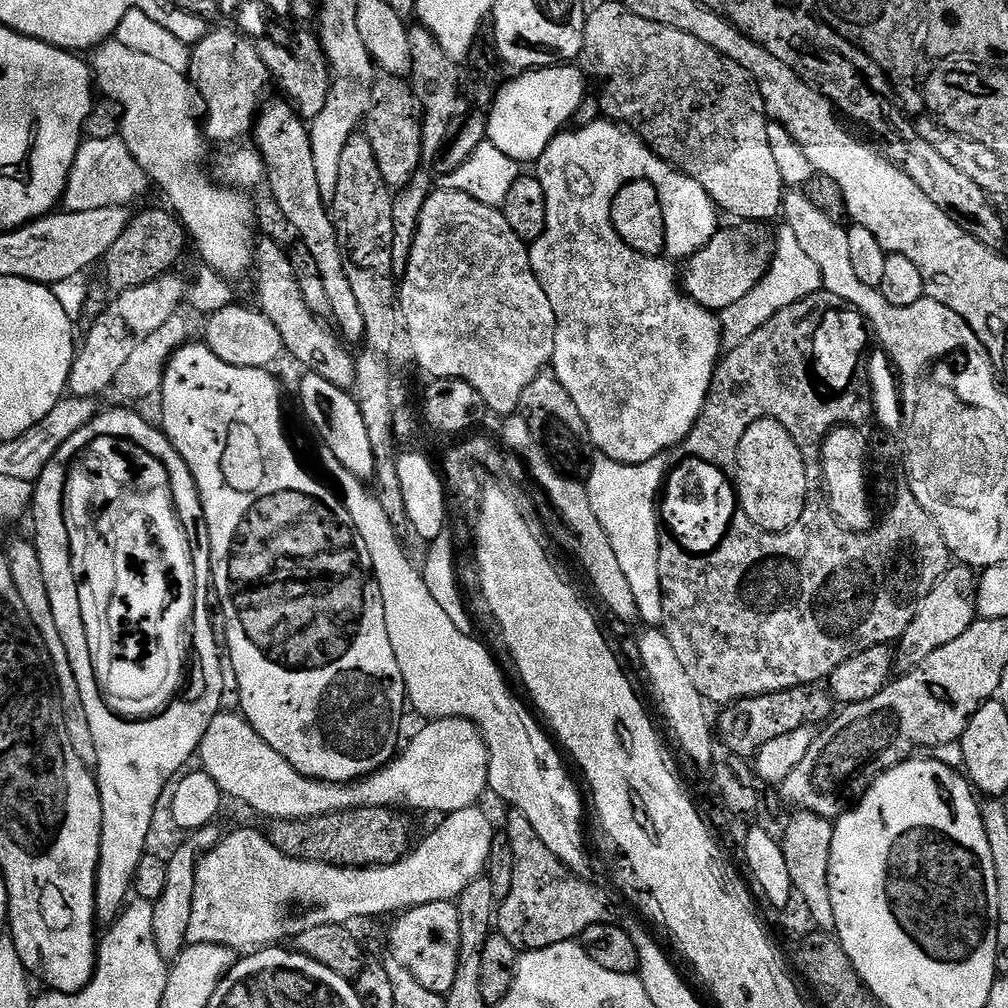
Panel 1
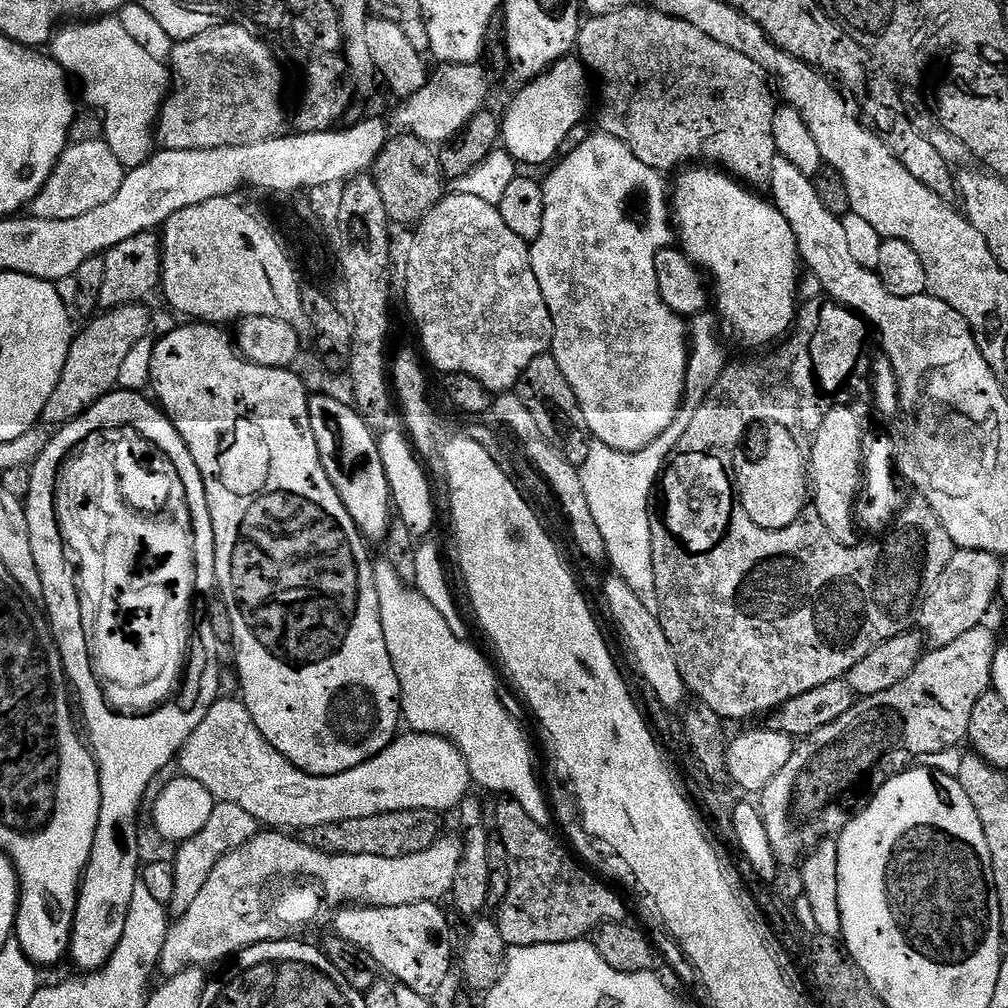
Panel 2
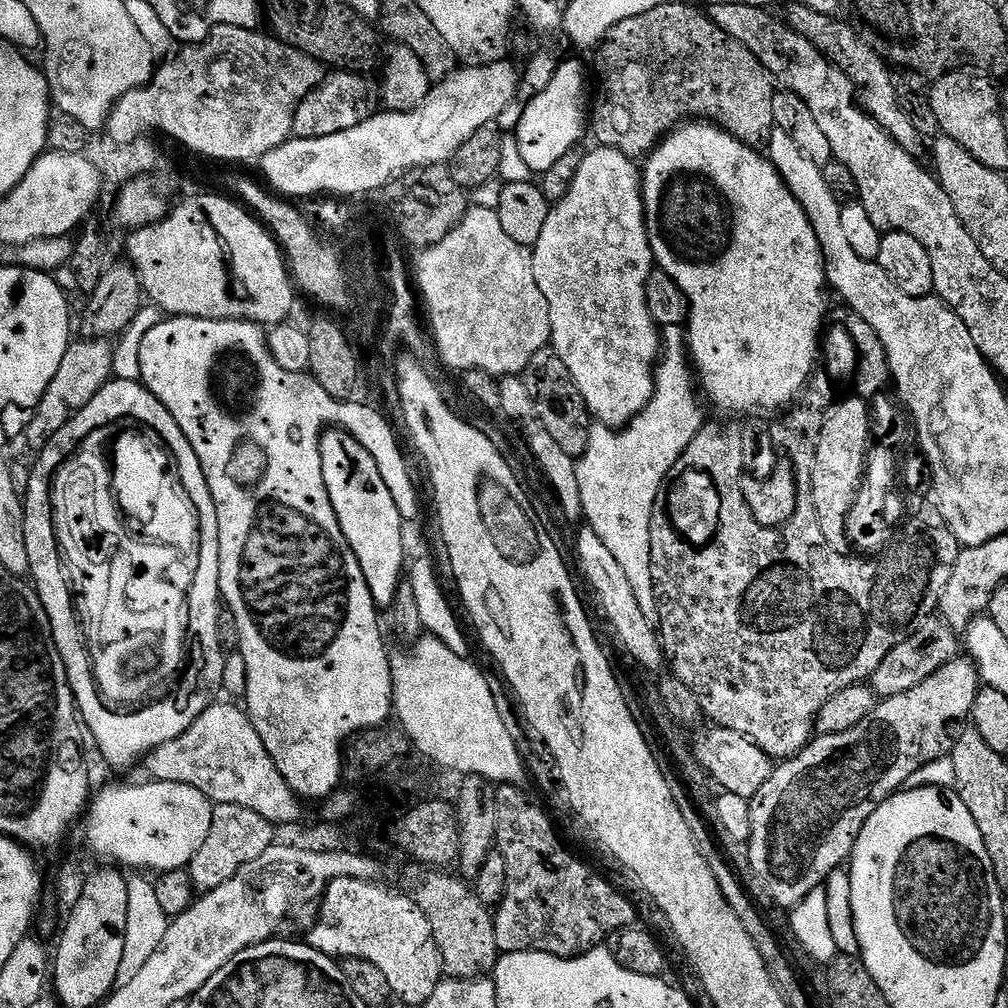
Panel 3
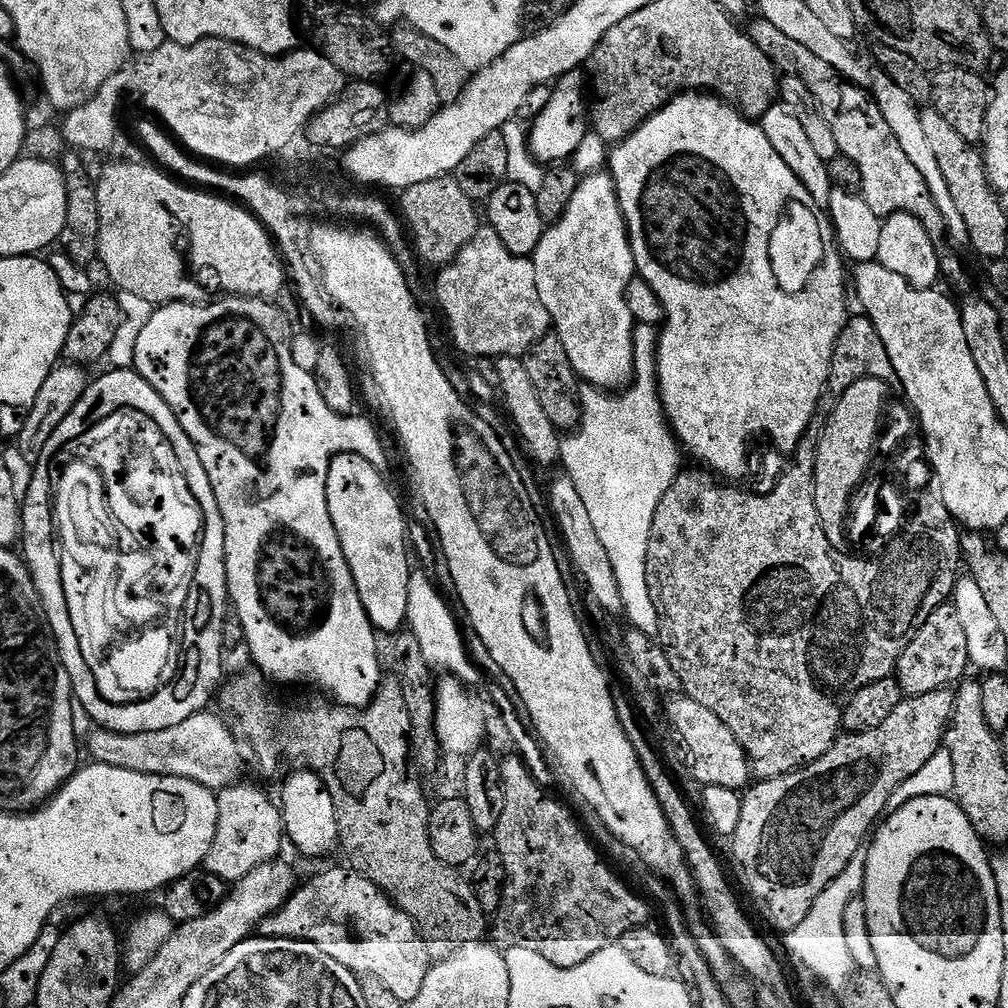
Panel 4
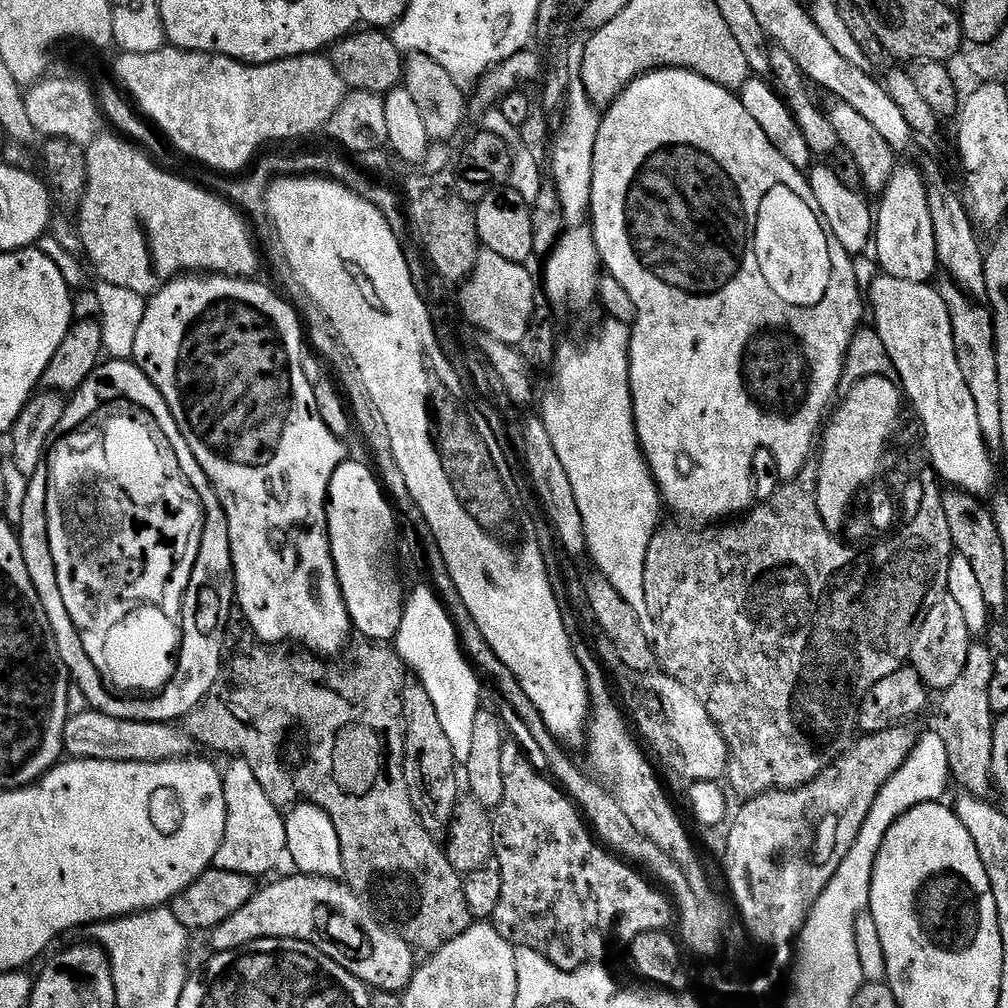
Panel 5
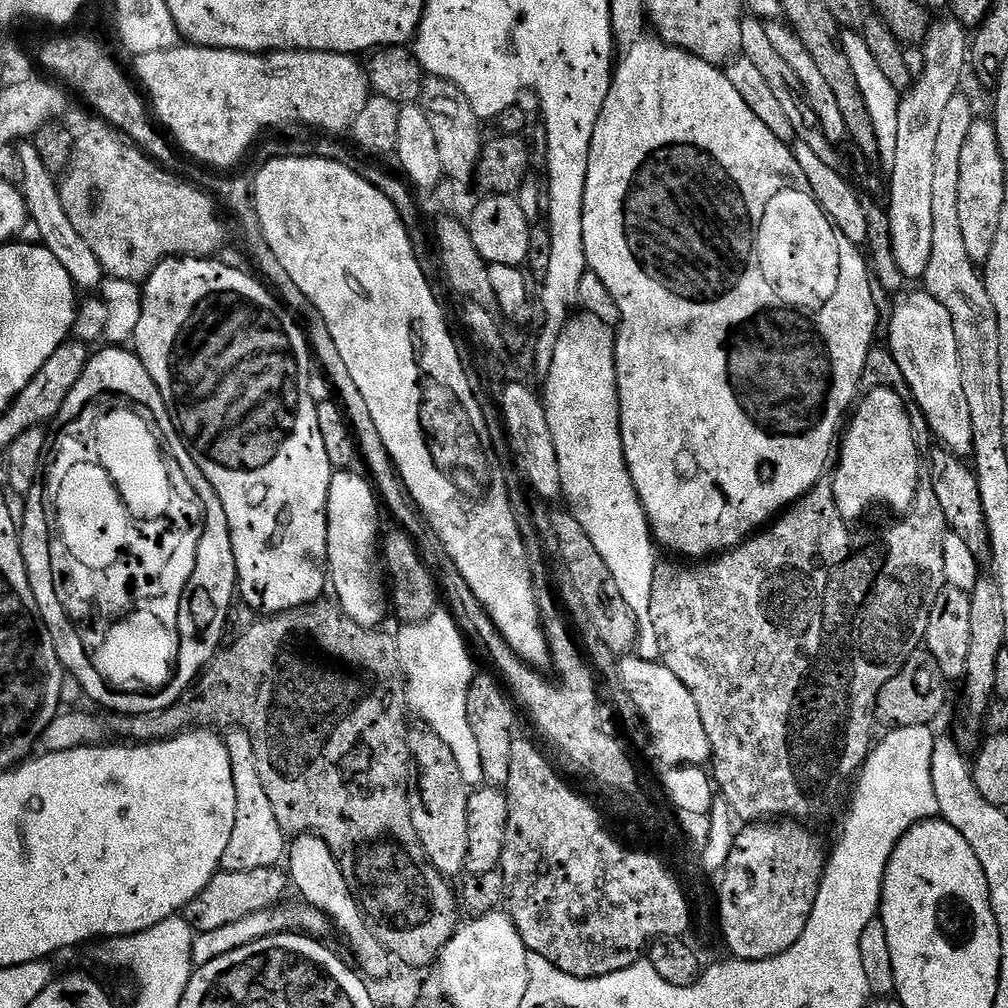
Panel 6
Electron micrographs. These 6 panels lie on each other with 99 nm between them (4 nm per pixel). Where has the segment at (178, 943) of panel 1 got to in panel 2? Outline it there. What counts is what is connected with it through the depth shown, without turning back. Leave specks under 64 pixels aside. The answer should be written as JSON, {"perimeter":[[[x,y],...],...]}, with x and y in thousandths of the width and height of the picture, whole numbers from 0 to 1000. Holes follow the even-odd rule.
{"perimeter":[[[215,796],[208,808],[208,815],[204,815],[204,819],[192,831],[182,834],[176,840],[179,842],[175,845],[175,853],[170,854],[173,863],[173,891],[169,898],[170,908],[177,911],[185,907],[185,903],[188,903],[188,895],[192,895],[200,879],[204,879],[204,873],[208,871],[212,859],[216,859],[216,855],[220,855],[220,851],[231,841],[239,841],[255,827],[256,814],[248,808],[244,808],[240,800],[232,800],[232,796]]]}

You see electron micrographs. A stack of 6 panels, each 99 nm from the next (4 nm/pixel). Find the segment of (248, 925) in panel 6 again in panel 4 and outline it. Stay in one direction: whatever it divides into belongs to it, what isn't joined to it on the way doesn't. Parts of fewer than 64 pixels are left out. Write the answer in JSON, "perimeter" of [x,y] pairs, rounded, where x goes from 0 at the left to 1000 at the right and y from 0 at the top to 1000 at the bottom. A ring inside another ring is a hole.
{"perimeter":[[[348,859],[341,861],[325,861],[318,869],[297,878],[290,890],[275,903],[272,908],[265,909],[258,916],[256,925],[262,931],[279,933],[307,933],[319,946],[327,946],[331,954],[343,958],[354,969],[370,968],[380,974],[391,990],[407,994],[415,990],[415,982],[419,982],[419,974],[423,974],[423,966],[431,955],[431,949],[425,945],[426,934],[422,932],[408,909],[394,901],[371,875],[367,875]]]}

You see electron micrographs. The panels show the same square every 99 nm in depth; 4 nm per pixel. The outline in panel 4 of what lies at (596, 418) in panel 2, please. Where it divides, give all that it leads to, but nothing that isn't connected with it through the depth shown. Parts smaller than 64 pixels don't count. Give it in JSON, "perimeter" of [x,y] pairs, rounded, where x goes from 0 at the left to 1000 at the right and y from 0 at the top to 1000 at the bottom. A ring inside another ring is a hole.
{"perimeter":[[[602,170],[588,171],[574,180],[561,211],[541,229],[526,257],[534,276],[538,304],[546,312],[550,332],[562,343],[562,355],[565,355],[572,374],[580,382],[596,387],[615,387],[626,381],[633,364],[632,358],[627,358],[631,353],[627,328],[632,328],[633,322],[625,312],[621,288],[632,268],[623,239],[623,221],[615,211],[611,183]]]}

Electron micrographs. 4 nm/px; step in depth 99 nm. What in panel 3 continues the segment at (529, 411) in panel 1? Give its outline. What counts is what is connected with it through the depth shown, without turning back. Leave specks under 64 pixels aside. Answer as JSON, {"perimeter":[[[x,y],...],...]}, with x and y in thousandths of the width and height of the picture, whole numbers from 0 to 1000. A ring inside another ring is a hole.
{"perimeter":[[[548,344],[534,347],[530,355],[520,364],[518,376],[522,387],[526,387],[526,395],[530,395],[530,407],[534,407],[534,415],[538,423],[542,423],[542,428],[554,438],[557,446],[562,446],[568,454],[579,451],[581,442],[585,438],[589,414],[583,408],[581,399],[569,379],[565,375],[565,367],[562,367],[562,359],[554,355],[554,351]]]}

